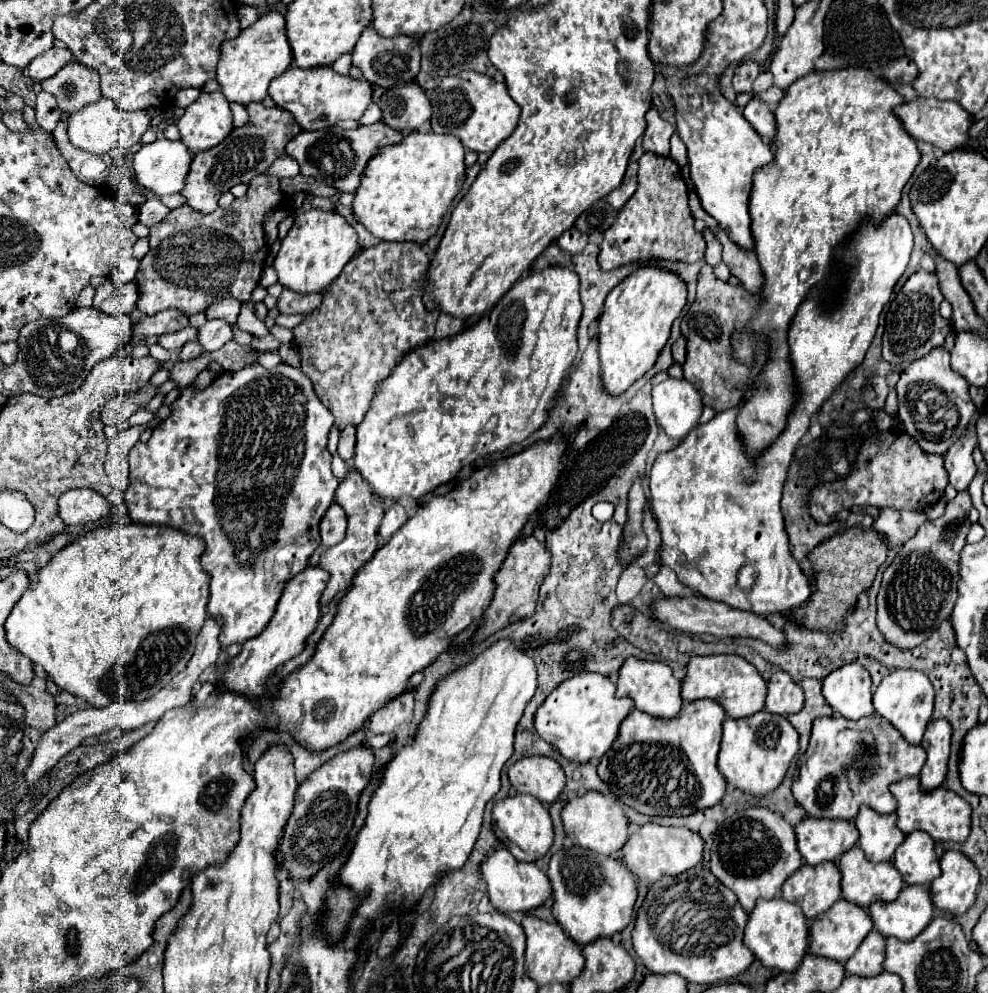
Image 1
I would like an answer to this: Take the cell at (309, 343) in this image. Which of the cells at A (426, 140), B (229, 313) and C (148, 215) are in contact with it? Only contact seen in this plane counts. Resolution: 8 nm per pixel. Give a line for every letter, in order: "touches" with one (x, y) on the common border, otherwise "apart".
A: touches (403, 242)
B: apart
C: apart

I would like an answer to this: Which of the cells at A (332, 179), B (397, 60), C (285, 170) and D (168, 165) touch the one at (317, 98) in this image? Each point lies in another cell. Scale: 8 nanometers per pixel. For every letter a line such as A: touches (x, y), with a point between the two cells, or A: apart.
A: touches (318, 129)
B: touches (367, 82)
C: apart
D: apart

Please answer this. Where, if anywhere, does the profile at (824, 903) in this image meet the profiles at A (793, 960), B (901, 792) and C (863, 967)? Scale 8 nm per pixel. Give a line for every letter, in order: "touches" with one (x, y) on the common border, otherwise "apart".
A: touches (798, 905)
B: apart
C: apart

